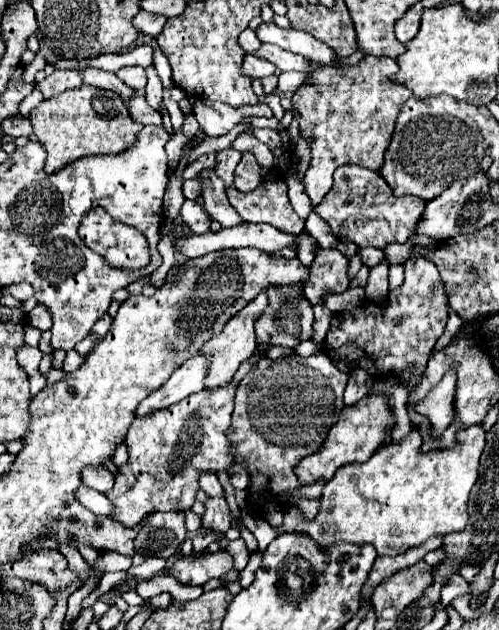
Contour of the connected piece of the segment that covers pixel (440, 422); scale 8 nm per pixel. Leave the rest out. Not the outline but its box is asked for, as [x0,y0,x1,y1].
[415,368,457,438]

